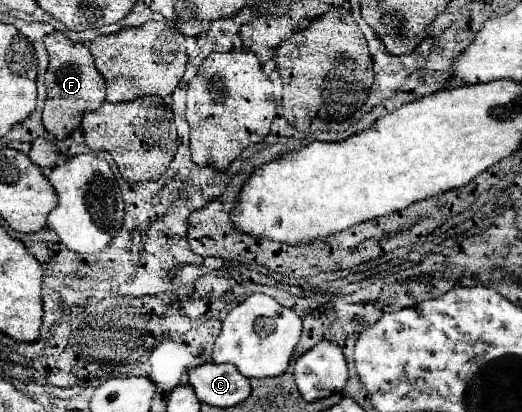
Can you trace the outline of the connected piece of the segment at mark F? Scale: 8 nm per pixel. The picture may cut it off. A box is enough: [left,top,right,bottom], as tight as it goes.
[43,32,105,140]

